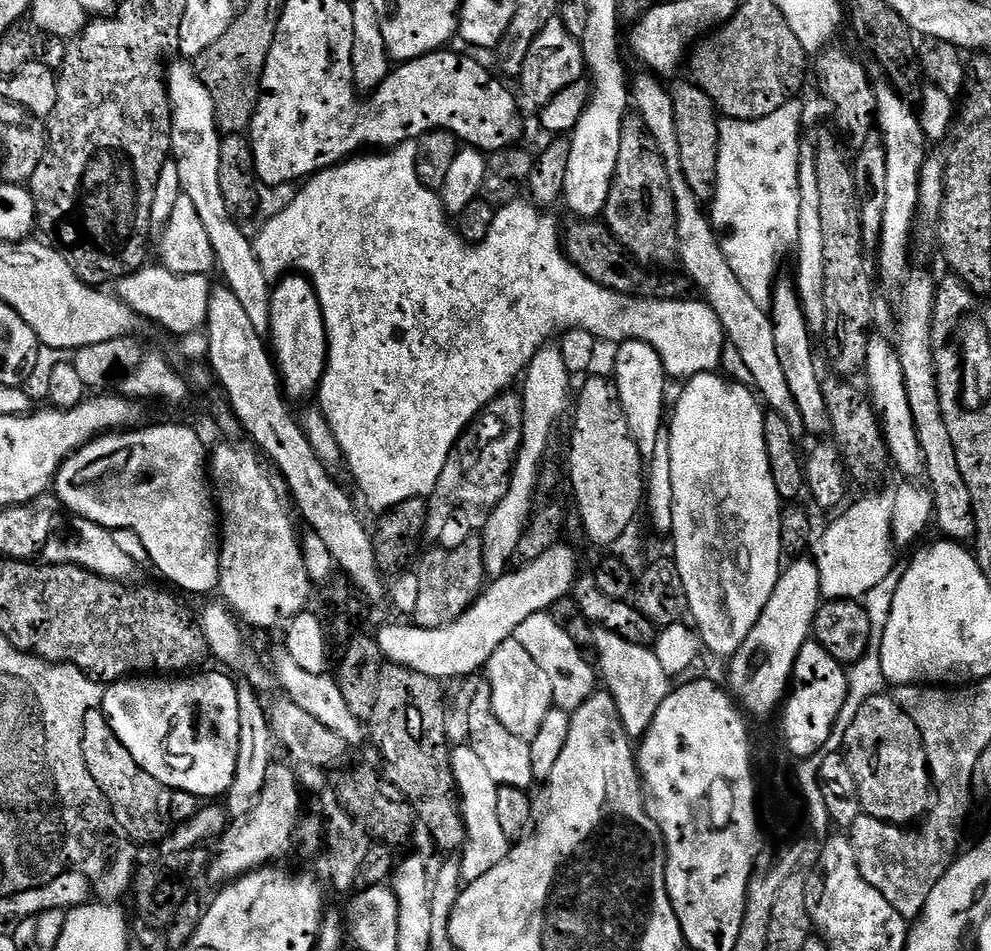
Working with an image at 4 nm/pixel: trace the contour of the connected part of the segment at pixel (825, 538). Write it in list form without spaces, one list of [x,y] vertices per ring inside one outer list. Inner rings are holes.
[[[864,496],[857,504],[850,504],[821,536],[819,533],[814,544],[814,559],[820,575],[820,595],[825,601],[860,600],[867,592],[874,590],[874,586],[878,586],[886,574],[890,574],[893,564],[898,560],[898,556],[892,553],[893,497]]]

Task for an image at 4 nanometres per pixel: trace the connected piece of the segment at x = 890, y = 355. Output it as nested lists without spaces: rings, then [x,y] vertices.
[[[879,334],[868,341],[868,384],[872,387],[870,399],[883,429],[884,443],[893,465],[905,472],[905,477],[916,478],[924,472],[924,455],[918,444],[918,434],[914,428],[914,414],[910,412],[910,398],[906,392],[906,382],[902,374],[899,351],[891,339],[883,340]]]

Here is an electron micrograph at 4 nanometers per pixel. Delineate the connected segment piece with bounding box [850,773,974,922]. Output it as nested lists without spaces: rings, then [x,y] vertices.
[[[941,773],[931,775],[931,778],[934,807],[919,826],[888,824],[863,814],[851,821],[850,839],[862,878],[866,878],[866,882],[870,882],[870,886],[874,886],[874,890],[878,890],[878,894],[882,894],[882,898],[886,898],[886,902],[909,922],[923,913],[934,886],[938,886],[941,878],[952,869],[961,851],[960,820],[967,818],[974,801],[972,776],[955,775],[948,780],[948,776]]]

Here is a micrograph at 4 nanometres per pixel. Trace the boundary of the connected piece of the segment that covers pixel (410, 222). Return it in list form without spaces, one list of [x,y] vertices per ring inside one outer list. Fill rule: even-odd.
[[[409,142],[381,151],[379,154],[360,154],[335,165],[335,167],[317,172],[299,189],[297,197],[292,202],[285,208],[279,209],[276,216],[267,217],[263,221],[265,223],[264,229],[254,236],[256,257],[264,272],[275,274],[280,271],[283,273],[285,270],[295,270],[297,273],[307,276],[312,282],[312,287],[316,290],[316,297],[324,315],[324,325],[328,335],[328,365],[320,380],[318,408],[327,418],[343,459],[346,464],[348,460],[348,468],[352,471],[352,476],[356,479],[356,484],[360,487],[365,502],[376,511],[376,514],[387,512],[395,504],[421,499],[426,490],[435,488],[438,478],[442,474],[442,466],[446,466],[446,458],[452,453],[456,446],[456,440],[464,433],[465,428],[479,416],[480,411],[495,396],[509,391],[513,387],[512,383],[515,380],[517,383],[524,376],[525,368],[534,358],[536,352],[553,339],[552,335],[555,337],[567,329],[587,328],[596,335],[597,341],[613,340],[613,345],[616,346],[623,344],[626,340],[644,340],[650,346],[654,346],[654,350],[658,350],[664,363],[665,373],[669,377],[677,376],[680,382],[687,381],[693,376],[700,376],[703,372],[716,372],[719,369],[720,359],[722,359],[723,369],[721,371],[727,379],[752,388],[754,374],[747,369],[746,362],[743,361],[738,350],[726,346],[722,322],[718,318],[718,314],[714,314],[712,307],[703,299],[629,298],[619,292],[612,292],[609,288],[603,288],[598,282],[586,278],[586,274],[582,274],[582,270],[578,270],[578,266],[574,266],[572,261],[564,255],[561,225],[559,223],[556,225],[555,218],[547,216],[544,212],[547,211],[541,210],[535,203],[524,198],[518,199],[512,204],[503,205],[497,211],[494,226],[490,226],[486,238],[479,244],[469,244],[467,240],[460,238],[459,231],[453,225],[452,228],[448,225],[449,213],[438,210],[437,193],[418,178],[416,145]]]

